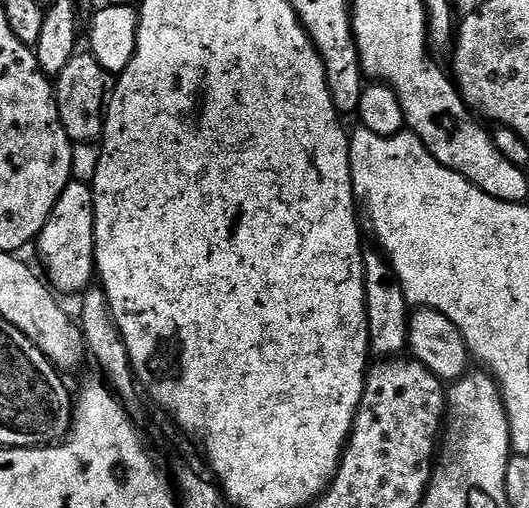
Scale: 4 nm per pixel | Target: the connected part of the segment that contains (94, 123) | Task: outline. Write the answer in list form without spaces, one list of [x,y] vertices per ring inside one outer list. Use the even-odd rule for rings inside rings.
[[[77,52],[71,57],[69,64],[61,68],[53,82],[55,103],[61,116],[61,124],[72,143],[98,143],[102,139],[103,123],[107,121],[107,104],[116,81],[116,75],[105,72],[105,68],[101,68],[101,64],[97,64],[97,60],[89,52]]]

